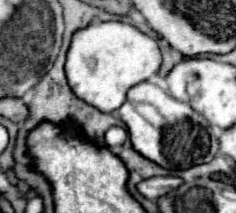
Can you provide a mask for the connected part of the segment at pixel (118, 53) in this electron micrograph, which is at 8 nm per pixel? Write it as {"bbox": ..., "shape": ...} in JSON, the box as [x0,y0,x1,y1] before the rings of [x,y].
{"bbox":[65,20,161,112],"shape":[[[111,20],[91,22],[73,34],[65,62],[65,74],[77,98],[99,108],[101,112],[113,112],[123,104],[125,92],[131,86],[149,80],[159,70],[159,66],[161,52],[151,36],[143,34],[131,24]]]}

